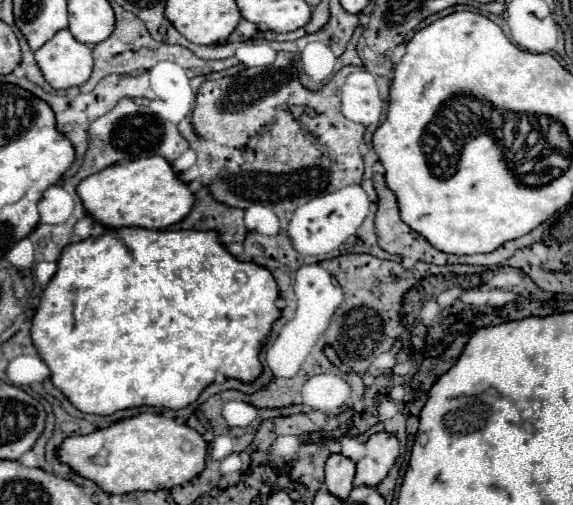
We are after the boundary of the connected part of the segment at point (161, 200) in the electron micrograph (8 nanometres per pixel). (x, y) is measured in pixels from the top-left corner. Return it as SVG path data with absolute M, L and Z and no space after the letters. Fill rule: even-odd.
M148 156L124 164L108 166L88 178L84 178L76 188L86 214L104 224L106 228L150 228L164 230L180 222L192 208L194 194L184 182L178 180L178 174L162 156Z

